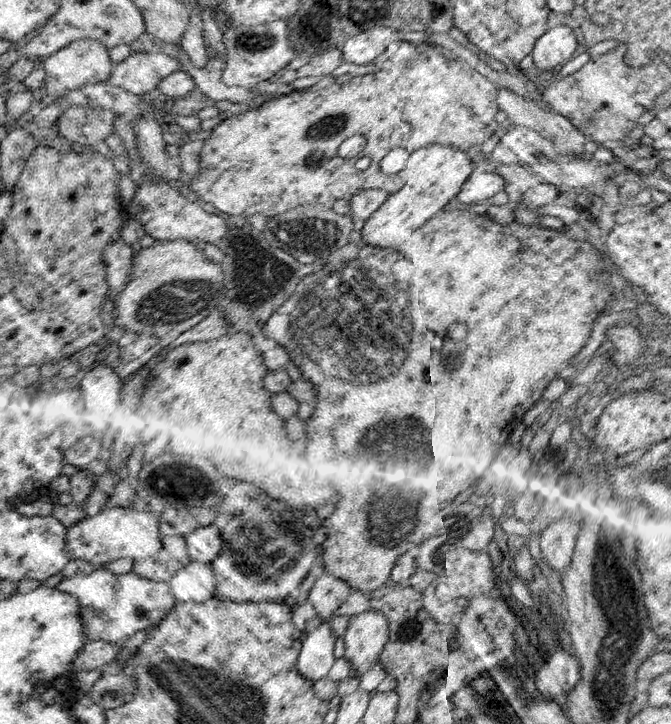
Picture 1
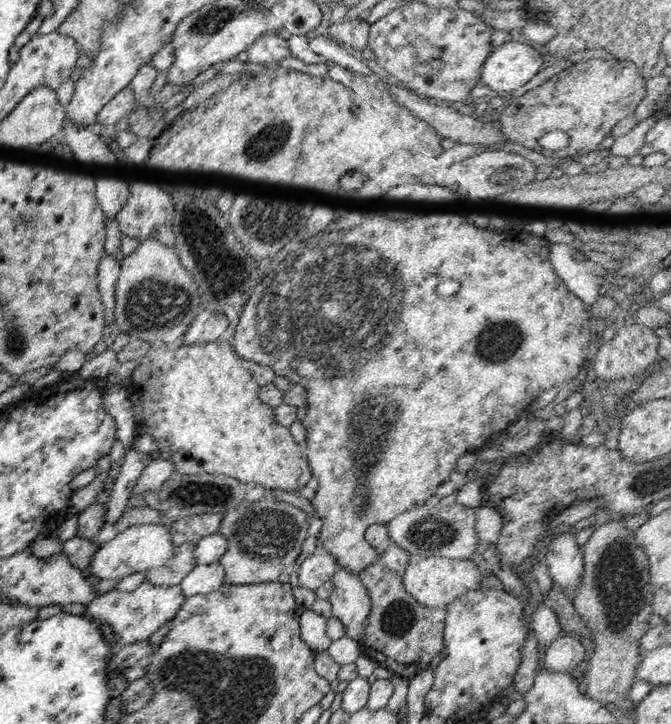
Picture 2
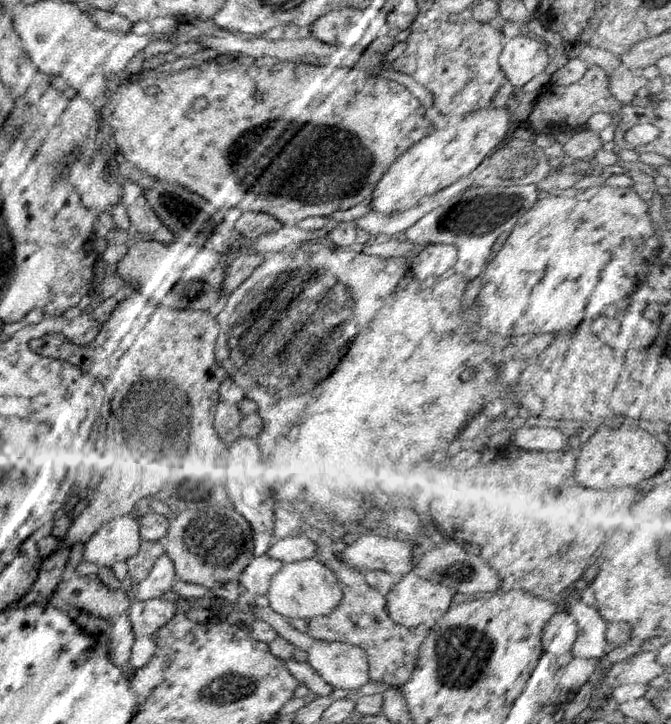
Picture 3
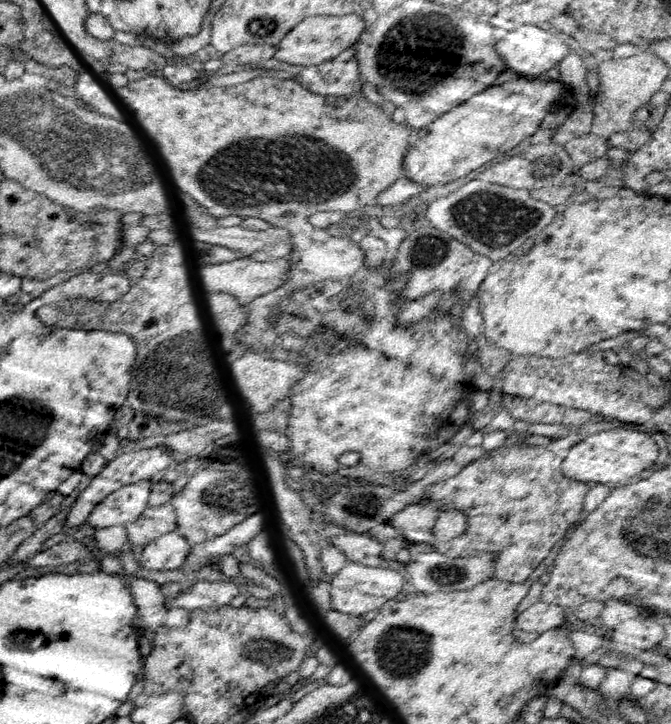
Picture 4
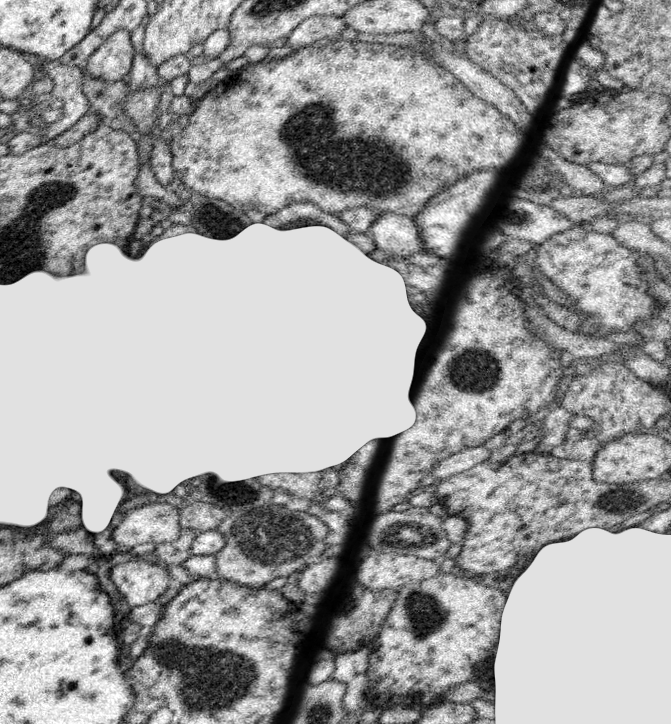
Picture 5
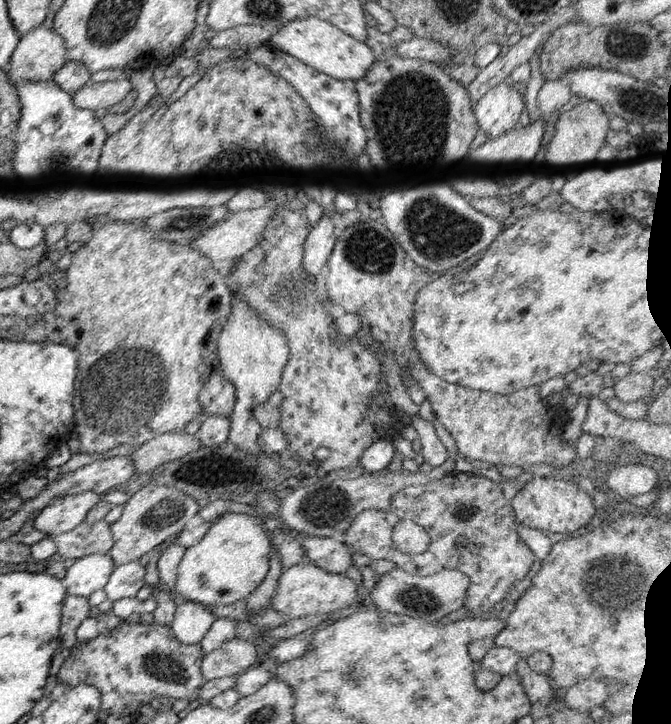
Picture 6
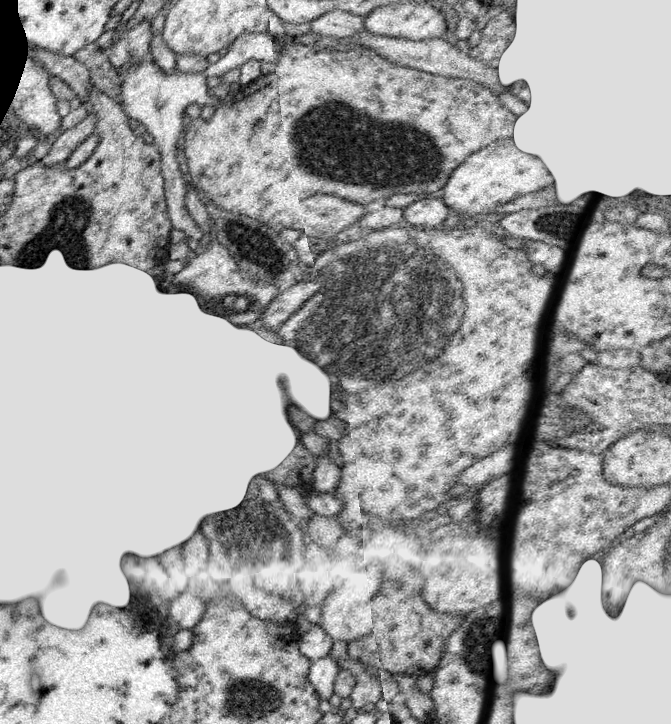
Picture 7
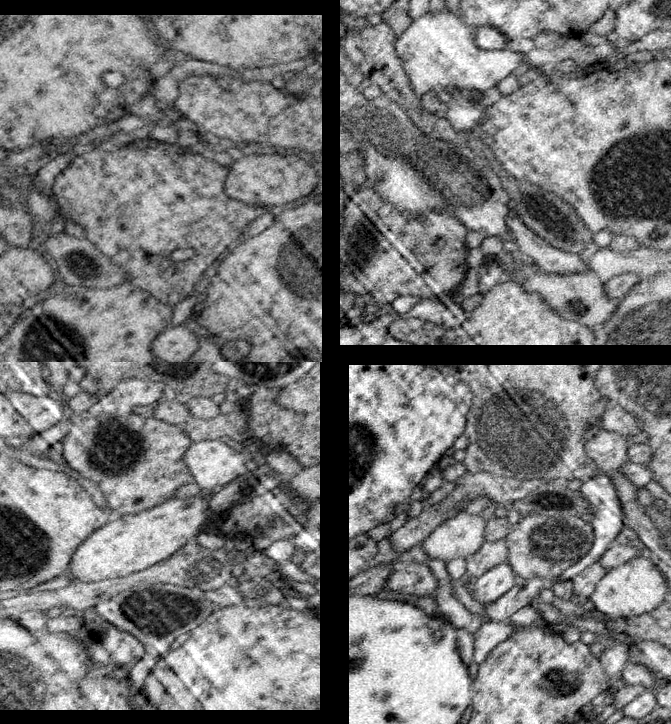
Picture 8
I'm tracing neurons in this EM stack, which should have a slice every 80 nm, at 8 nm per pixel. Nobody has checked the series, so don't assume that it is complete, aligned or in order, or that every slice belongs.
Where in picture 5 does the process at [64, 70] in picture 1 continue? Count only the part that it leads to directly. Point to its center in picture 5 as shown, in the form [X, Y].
[113, 60]

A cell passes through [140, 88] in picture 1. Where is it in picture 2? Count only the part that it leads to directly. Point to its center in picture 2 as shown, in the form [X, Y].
[144, 26]

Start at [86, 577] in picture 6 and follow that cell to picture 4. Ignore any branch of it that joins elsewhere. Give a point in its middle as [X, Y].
[166, 552]

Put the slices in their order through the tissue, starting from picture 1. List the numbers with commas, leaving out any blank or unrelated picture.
1, 2, 5, 7, 3, 8, 4, 6

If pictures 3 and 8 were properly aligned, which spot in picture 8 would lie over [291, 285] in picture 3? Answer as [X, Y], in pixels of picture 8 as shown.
[669, 309]

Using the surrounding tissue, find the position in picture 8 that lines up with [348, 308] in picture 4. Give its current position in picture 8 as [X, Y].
[4, 687]

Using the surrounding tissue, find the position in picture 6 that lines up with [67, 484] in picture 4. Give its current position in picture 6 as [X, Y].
[13, 493]

